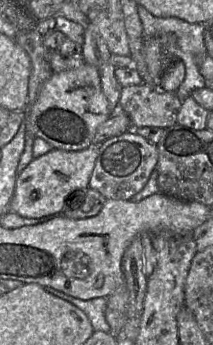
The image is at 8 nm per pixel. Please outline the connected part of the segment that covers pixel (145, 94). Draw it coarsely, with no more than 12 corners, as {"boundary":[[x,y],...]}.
{"boundary":[[145,83],[123,87],[131,128],[177,124],[182,100]]}

